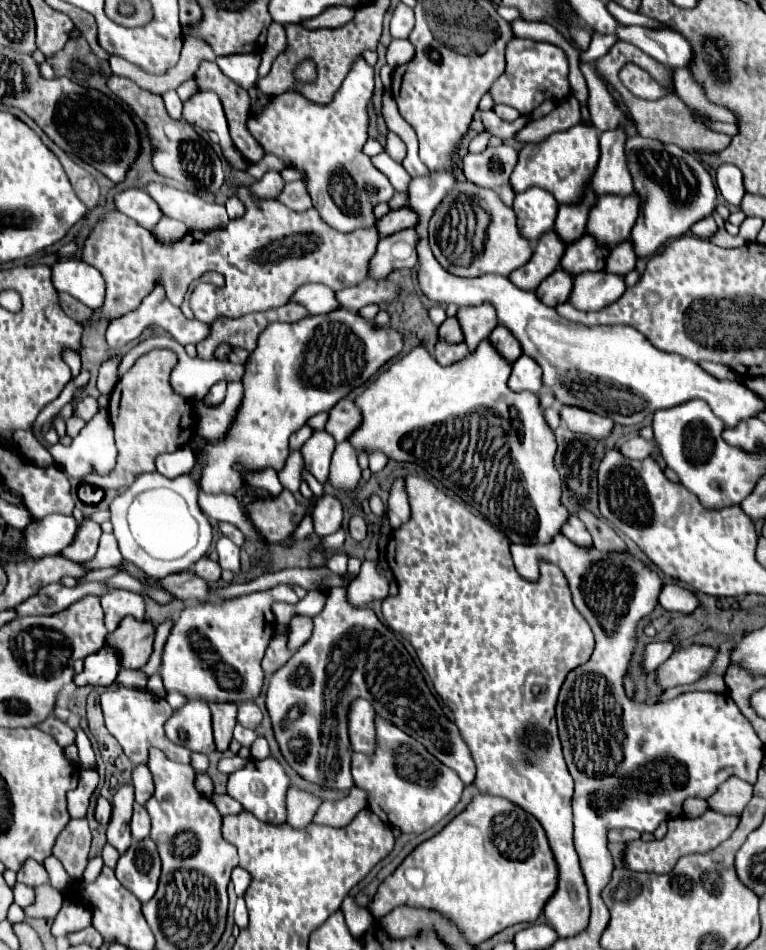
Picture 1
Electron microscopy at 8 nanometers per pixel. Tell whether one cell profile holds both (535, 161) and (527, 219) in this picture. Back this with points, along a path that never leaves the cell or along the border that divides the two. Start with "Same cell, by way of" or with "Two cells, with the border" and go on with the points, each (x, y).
Two cells, with the border (517, 194), (527, 191), (530, 187), (541, 187), (552, 193), (559, 204)

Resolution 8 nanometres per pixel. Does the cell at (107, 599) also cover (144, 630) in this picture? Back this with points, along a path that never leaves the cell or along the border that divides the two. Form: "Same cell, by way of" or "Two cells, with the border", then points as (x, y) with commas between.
Two cells, with the border (110, 633), (116, 631), (116, 629), (120, 626), (122, 619), (125, 619), (127, 616), (132, 616), (139, 620), (144, 620), (145, 618)

